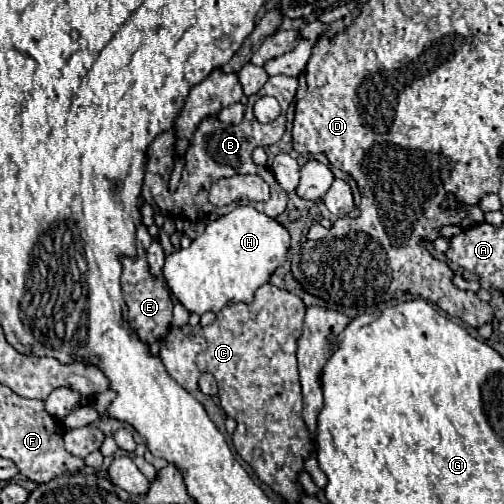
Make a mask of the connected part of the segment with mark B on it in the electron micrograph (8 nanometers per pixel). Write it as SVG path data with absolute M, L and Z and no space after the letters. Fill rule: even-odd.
M275 75L275 77L269 77L267 83L261 87L259 93L251 95L251 105L247 107L247 113L243 117L243 121L239 125L223 125L217 117L207 117L201 121L201 125L197 127L197 131L193 133L191 141L189 141L189 147L187 147L187 153L185 153L185 165L183 165L183 173L181 173L181 183L179 183L179 189L175 193L169 191L167 183L169 183L169 169L167 169L167 149L161 149L161 141L159 137L147 147L147 165L145 165L145 181L143 181L143 191L141 191L141 197L145 203L157 207L159 211L167 213L169 217L185 217L189 221L201 221L205 219L209 213L217 213L217 215L225 215L229 213L231 209L225 207L225 209L217 209L209 203L207 199L207 193L209 193L209 187L213 181L221 179L221 177L233 177L235 173L257 173L261 175L269 187L271 187L271 199L267 203L255 203L257 211L269 215L269 217L277 217L285 211L287 207L287 193L279 187L279 183L275 181L273 173L269 173L267 167L259 167L251 161L251 153L255 147L259 145L273 145L281 139L281 135L285 133L285 113L287 113L287 107L289 103L293 101L295 97L295 91L297 91L297 79L295 77L287 77L287 75ZM261 95L275 95L275 99L279 101L281 105L281 115L263 125L255 119L253 115L253 103L261 97Z

